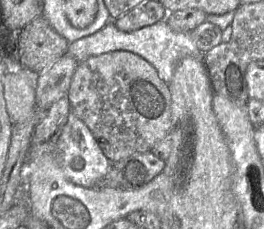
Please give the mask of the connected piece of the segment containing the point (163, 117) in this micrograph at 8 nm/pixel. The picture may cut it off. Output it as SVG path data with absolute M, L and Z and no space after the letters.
M128 51L107 52L88 57L78 63L66 96L71 111L92 132L110 162L119 161L136 153L151 152L152 148L169 135L171 129L171 95L155 68L142 57Z

